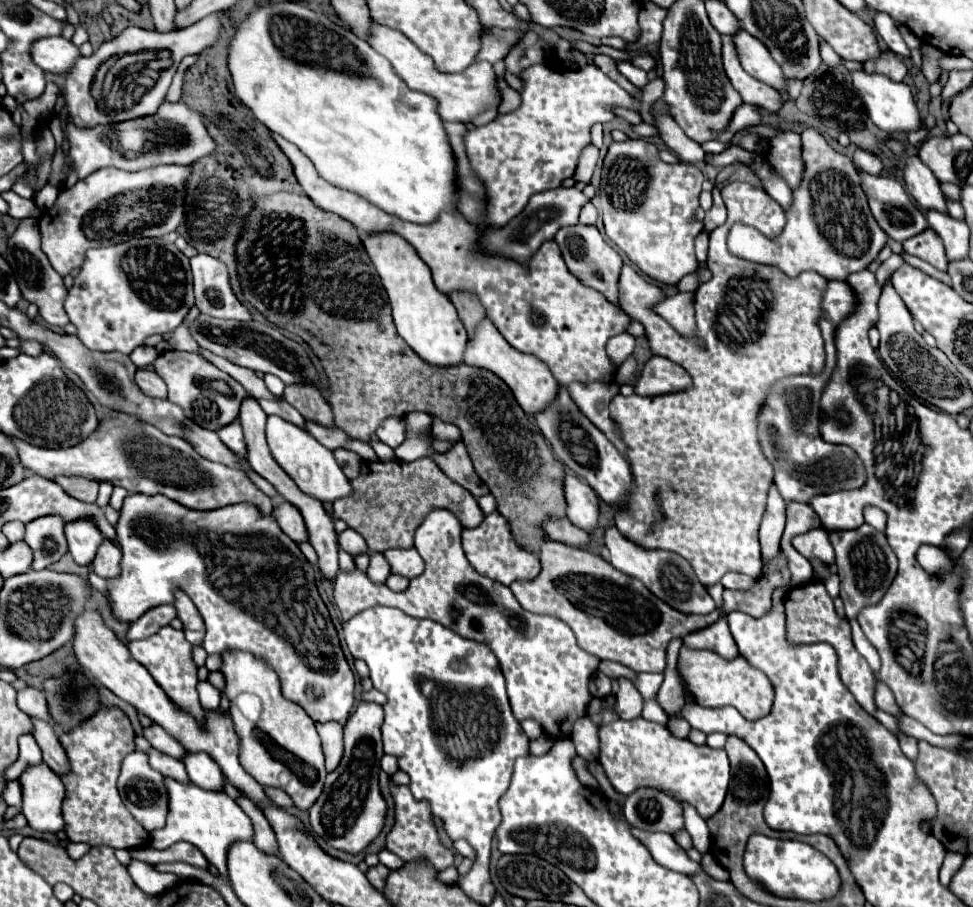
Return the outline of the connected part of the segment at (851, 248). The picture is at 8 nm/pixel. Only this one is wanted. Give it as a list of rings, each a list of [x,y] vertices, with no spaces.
[[[815,128],[803,130],[803,160],[805,178],[793,192],[793,206],[785,212],[785,230],[775,240],[769,240],[755,228],[735,224],[727,244],[737,256],[745,256],[745,260],[757,264],[779,266],[787,276],[815,270],[827,276],[827,280],[845,280],[849,274],[865,270],[877,258],[887,244],[887,234],[875,224],[867,208],[853,162],[845,154],[835,152]]]

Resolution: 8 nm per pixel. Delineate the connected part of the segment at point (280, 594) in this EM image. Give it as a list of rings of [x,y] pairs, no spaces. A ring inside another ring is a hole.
[[[129,494],[123,502],[123,508],[119,512],[119,522],[115,526],[117,530],[117,540],[119,540],[119,546],[123,550],[123,560],[121,560],[121,576],[119,578],[113,578],[109,580],[109,602],[111,602],[111,608],[113,608],[113,614],[117,620],[123,620],[123,622],[133,622],[137,620],[141,614],[145,614],[149,608],[153,606],[159,606],[159,604],[173,604],[175,602],[175,592],[181,590],[185,592],[193,604],[199,608],[205,624],[207,624],[207,634],[205,634],[205,640],[203,640],[203,648],[207,650],[207,654],[221,654],[229,648],[235,648],[235,650],[243,650],[243,652],[251,652],[255,658],[263,660],[277,676],[279,676],[279,682],[281,682],[281,692],[287,700],[299,704],[315,722],[329,722],[329,720],[339,720],[345,724],[345,720],[349,718],[351,714],[351,708],[353,708],[353,690],[355,690],[355,674],[353,670],[349,668],[347,660],[345,660],[345,654],[339,646],[339,638],[337,638],[337,632],[335,632],[335,626],[329,618],[329,612],[327,612],[327,606],[323,604],[319,592],[317,592],[317,586],[315,586],[315,568],[309,564],[309,560],[303,556],[303,552],[299,550],[297,542],[293,542],[277,524],[275,516],[273,514],[263,514],[255,504],[251,502],[243,502],[243,504],[231,504],[231,506],[223,506],[223,508],[215,508],[215,510],[191,510],[167,496],[147,496],[147,494]],[[199,552],[223,552],[223,572],[209,572],[209,566],[205,562],[205,556],[199,554]]]

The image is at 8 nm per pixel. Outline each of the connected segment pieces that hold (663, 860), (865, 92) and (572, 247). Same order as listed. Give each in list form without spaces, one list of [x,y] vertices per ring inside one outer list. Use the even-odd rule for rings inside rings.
[[[631,830],[651,852],[651,856],[665,868],[673,870],[673,872],[681,872],[687,876],[695,876],[703,872],[703,866],[699,862],[693,862],[687,852],[673,840],[673,836],[667,834],[647,834],[647,832],[639,832],[639,830]]]
[[[863,70],[851,72],[851,76],[853,76],[855,88],[859,88],[859,94],[865,100],[867,114],[875,122],[877,128],[881,128],[889,134],[895,134],[895,132],[905,132],[907,134],[907,132],[917,132],[917,130],[923,128],[923,120],[919,116],[915,98],[911,94],[911,88],[907,84],[893,82],[893,80],[887,80],[883,76],[877,76],[877,74],[867,74]]]
[[[575,224],[575,226],[565,226],[557,232],[555,242],[561,248],[563,260],[567,262],[567,268],[585,284],[591,288],[597,288],[599,292],[603,292],[611,302],[617,304],[617,288],[615,288],[615,280],[619,278],[619,268],[623,264],[621,256],[603,240],[601,232],[595,226],[583,226],[583,224]]]

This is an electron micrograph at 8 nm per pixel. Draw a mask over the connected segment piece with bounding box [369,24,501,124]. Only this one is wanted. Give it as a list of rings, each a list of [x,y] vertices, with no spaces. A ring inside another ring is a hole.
[[[373,24],[371,36],[369,36],[371,48],[375,48],[379,54],[383,54],[403,76],[407,86],[411,90],[435,96],[439,100],[439,110],[445,122],[461,122],[461,124],[471,124],[471,120],[479,114],[483,114],[489,108],[497,108],[501,104],[501,90],[499,90],[499,78],[493,70],[491,64],[485,62],[473,62],[467,66],[463,72],[451,74],[451,72],[439,72],[435,68],[435,62],[431,56],[421,52],[411,40],[407,40],[399,30],[383,28],[381,24]]]

